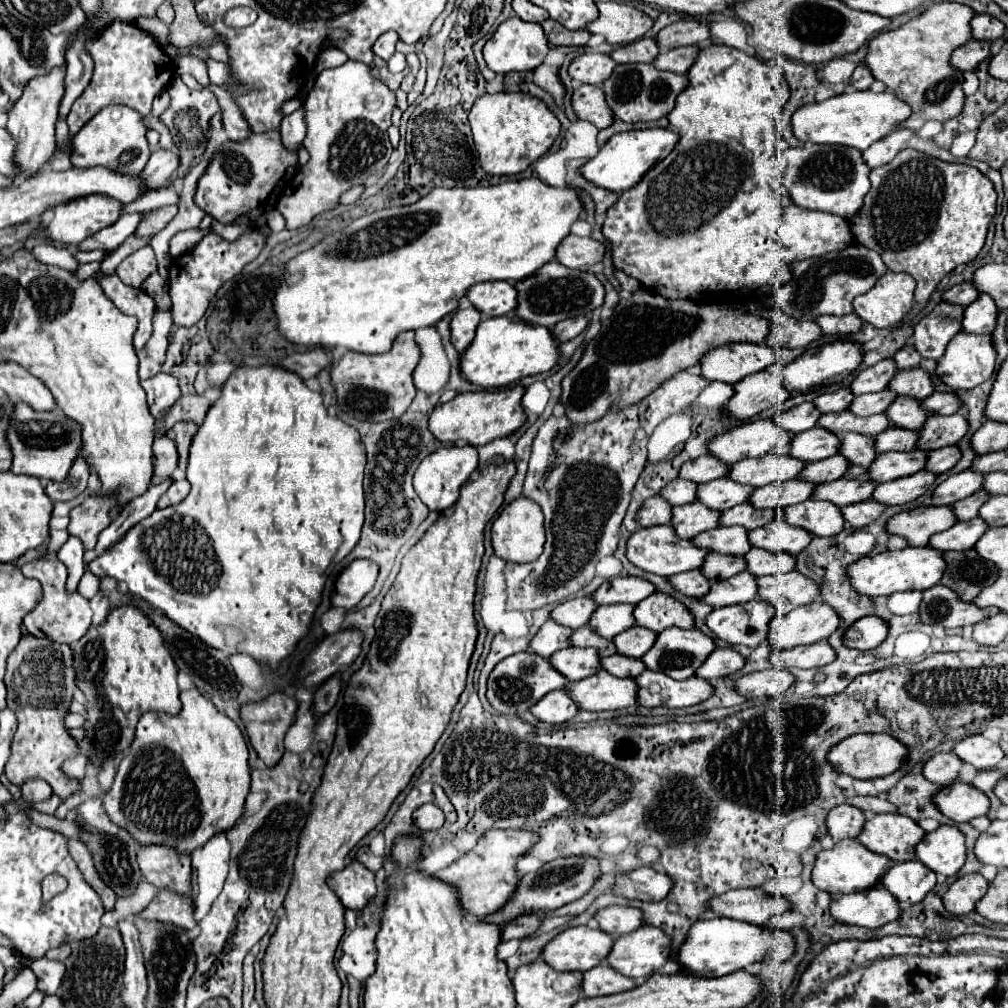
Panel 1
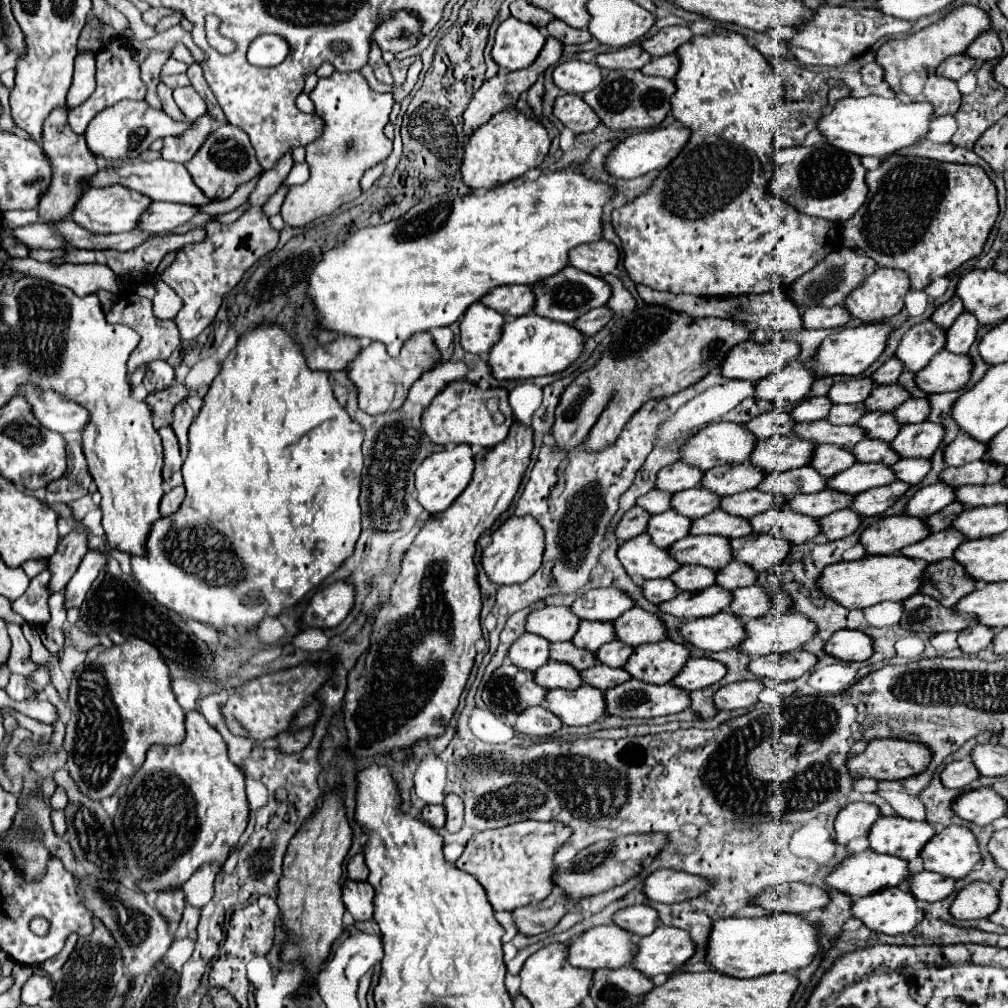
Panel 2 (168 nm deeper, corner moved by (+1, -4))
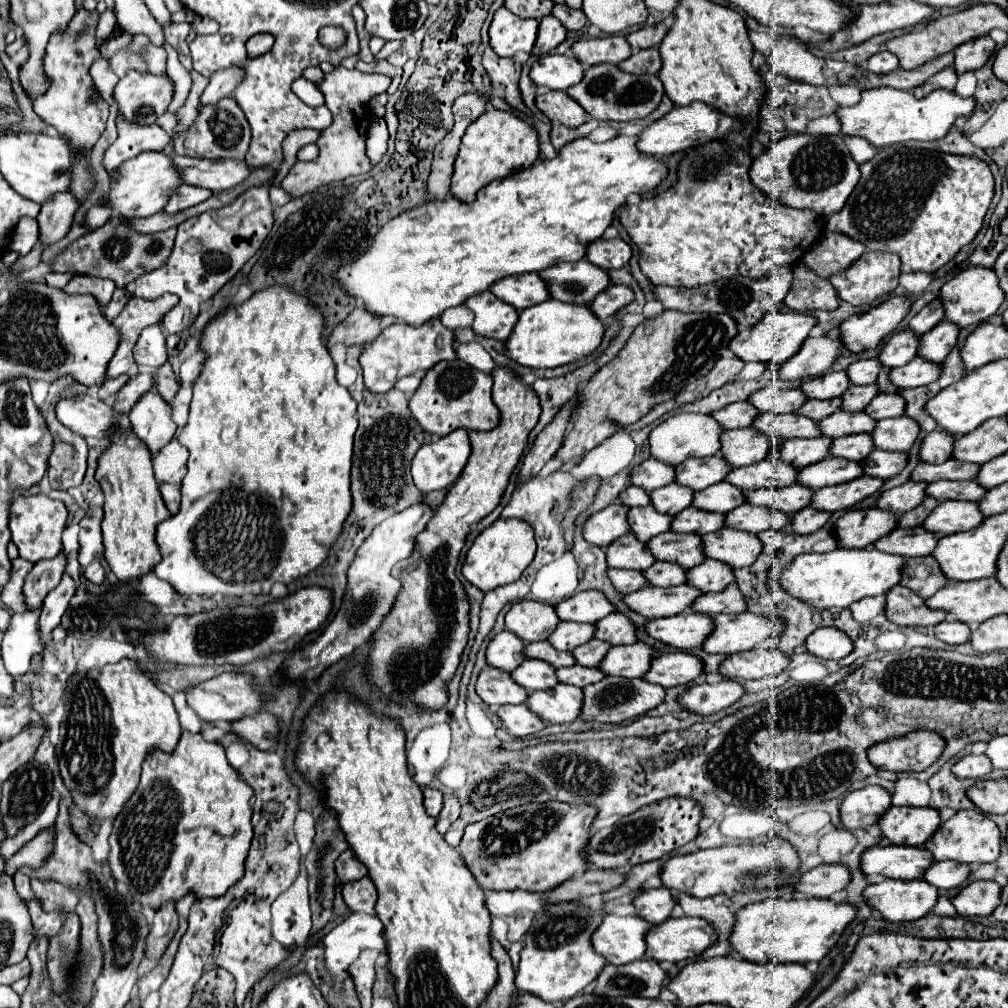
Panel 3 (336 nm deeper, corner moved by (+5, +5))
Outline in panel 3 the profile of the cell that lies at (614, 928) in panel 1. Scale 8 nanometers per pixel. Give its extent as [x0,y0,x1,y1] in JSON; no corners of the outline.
[632,887,676,925]

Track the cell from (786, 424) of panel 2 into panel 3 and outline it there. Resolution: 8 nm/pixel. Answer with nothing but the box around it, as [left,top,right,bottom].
[714,401,760,429]

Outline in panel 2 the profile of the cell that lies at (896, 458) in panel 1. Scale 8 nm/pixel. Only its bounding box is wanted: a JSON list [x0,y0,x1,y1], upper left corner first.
[828,464,896,494]

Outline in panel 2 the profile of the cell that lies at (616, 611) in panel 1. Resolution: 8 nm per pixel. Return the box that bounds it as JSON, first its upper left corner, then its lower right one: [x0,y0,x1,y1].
[572,622,616,650]

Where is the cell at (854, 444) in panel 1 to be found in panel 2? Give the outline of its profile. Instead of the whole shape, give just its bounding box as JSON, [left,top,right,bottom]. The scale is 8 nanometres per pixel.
[810,446,854,478]

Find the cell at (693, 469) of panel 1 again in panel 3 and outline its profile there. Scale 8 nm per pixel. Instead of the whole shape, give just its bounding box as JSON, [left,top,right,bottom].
[632,457,676,493]

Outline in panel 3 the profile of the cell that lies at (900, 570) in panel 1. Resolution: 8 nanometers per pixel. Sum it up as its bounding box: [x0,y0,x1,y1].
[774,547,904,609]

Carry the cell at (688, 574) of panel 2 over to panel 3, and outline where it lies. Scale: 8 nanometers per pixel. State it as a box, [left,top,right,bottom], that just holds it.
[644,561,686,587]

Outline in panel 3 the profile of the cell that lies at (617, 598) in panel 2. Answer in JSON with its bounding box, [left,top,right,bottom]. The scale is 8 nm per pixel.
[556,589,614,623]

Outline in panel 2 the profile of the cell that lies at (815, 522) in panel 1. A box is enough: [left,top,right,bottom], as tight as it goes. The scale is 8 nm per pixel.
[750,506,820,544]

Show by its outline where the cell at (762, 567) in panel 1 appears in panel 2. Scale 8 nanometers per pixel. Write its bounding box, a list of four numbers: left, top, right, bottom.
[716,562,756,590]

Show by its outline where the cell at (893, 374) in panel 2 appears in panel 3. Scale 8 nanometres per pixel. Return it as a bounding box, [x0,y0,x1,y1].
[848,359,882,385]

